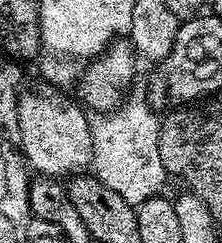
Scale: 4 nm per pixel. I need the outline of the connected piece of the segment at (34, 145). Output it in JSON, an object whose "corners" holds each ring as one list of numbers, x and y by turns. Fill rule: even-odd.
{"corners":[[44,88,48,89,40,89,37,93,21,92,16,102,16,118,20,132,18,144,21,153,24,154,27,168,33,174,49,179,67,179,73,175,83,174,92,164,92,122,89,114,84,114,85,110,79,104,76,106,70,101,64,102,52,90,55,88]]}

